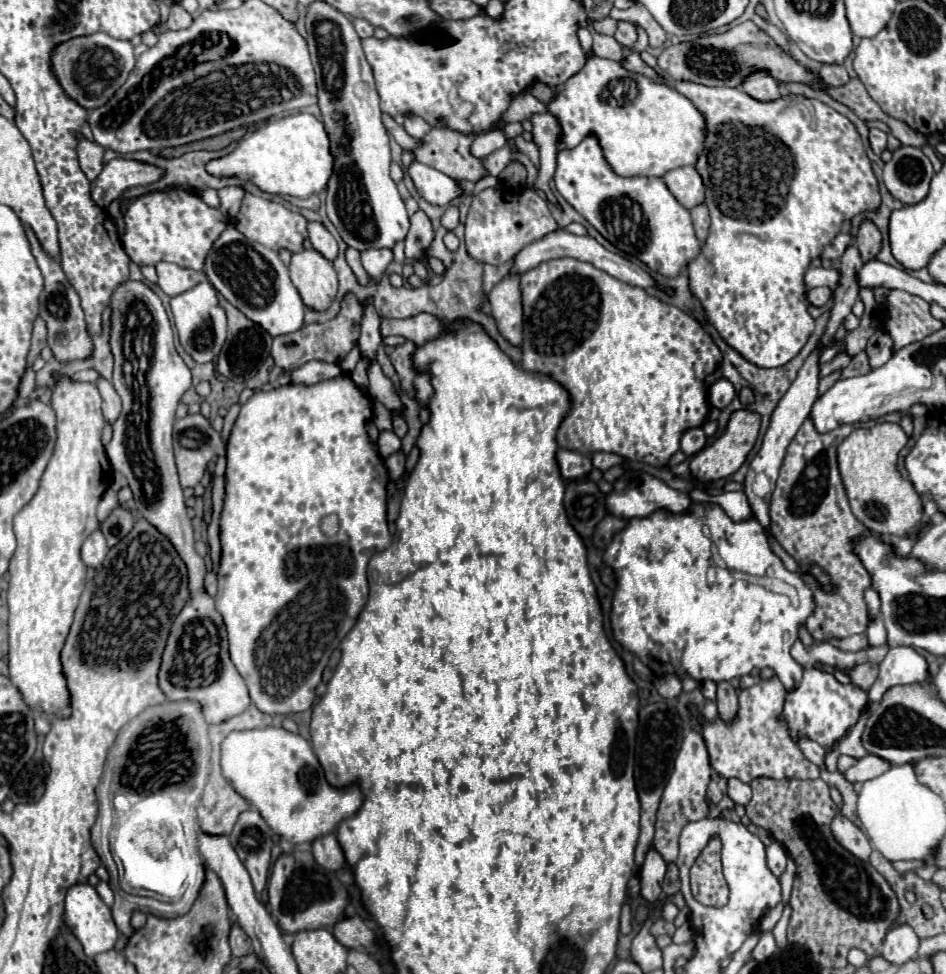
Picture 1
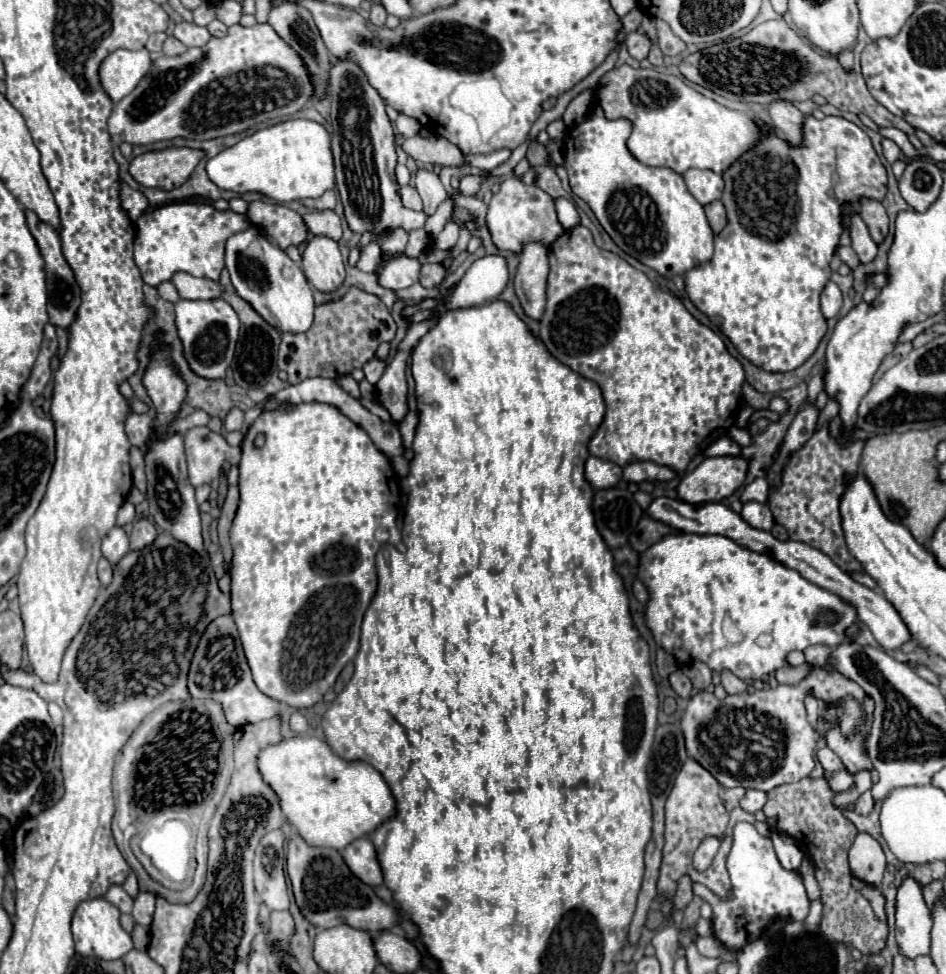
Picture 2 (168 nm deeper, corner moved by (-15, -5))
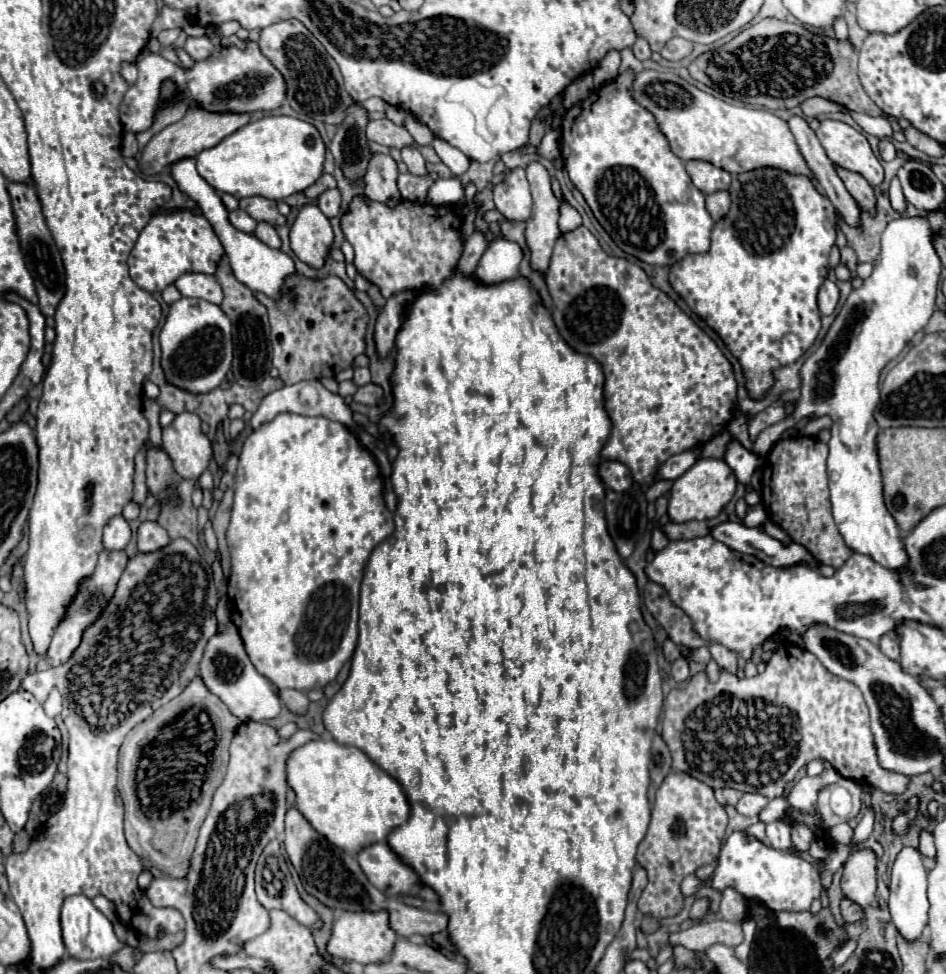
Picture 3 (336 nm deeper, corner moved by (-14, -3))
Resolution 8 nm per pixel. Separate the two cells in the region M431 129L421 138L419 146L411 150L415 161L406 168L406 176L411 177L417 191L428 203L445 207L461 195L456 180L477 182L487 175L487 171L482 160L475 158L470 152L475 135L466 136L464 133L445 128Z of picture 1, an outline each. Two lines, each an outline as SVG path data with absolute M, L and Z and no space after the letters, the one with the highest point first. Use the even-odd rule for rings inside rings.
M445 128L431 129L432 130L424 135L424 138L421 138L419 146L411 150L415 161L435 168L436 171L450 176L450 178L455 179L455 181L466 180L477 182L477 180L487 175L482 160L475 158L470 152L473 140L475 140L475 135L466 136L464 133L447 130Z
M419 161L406 168L406 176L411 177L417 191L428 203L445 207L461 195L455 179Z

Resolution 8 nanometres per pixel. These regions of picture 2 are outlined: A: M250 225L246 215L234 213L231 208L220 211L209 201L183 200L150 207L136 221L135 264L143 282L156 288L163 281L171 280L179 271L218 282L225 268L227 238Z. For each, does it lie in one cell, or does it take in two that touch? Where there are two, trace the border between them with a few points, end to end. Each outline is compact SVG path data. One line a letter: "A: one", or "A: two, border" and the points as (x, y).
A: one

